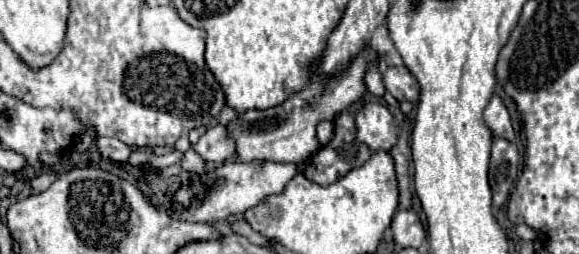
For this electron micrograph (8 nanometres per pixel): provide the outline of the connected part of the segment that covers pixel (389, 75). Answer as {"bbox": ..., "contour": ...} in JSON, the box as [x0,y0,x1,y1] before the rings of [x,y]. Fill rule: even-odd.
{"bbox":[384,65,420,101],"contour":[[[402,65],[402,67],[388,67],[384,71],[384,85],[398,101],[418,101],[420,85],[416,77]]]}

